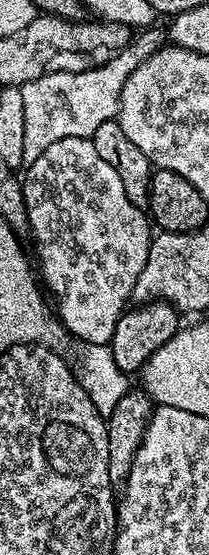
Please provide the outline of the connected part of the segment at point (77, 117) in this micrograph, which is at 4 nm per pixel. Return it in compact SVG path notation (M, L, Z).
M159 24L142 29L130 44L113 57L83 71L56 71L20 85L24 130L22 165L28 167L54 142L64 138L91 138L103 124L117 117L123 86L137 66L168 43L168 29Z

